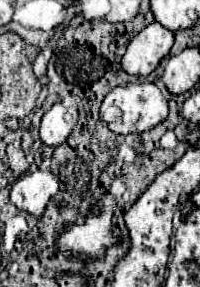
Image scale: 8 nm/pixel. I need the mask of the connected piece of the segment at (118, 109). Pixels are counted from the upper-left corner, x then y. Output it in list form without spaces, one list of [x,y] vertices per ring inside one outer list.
[[[127,83],[127,85],[117,85],[115,89],[109,91],[109,95],[103,99],[101,105],[101,121],[107,123],[107,127],[115,133],[129,135],[129,133],[143,133],[159,125],[161,121],[167,119],[167,99],[159,91],[155,83]]]

